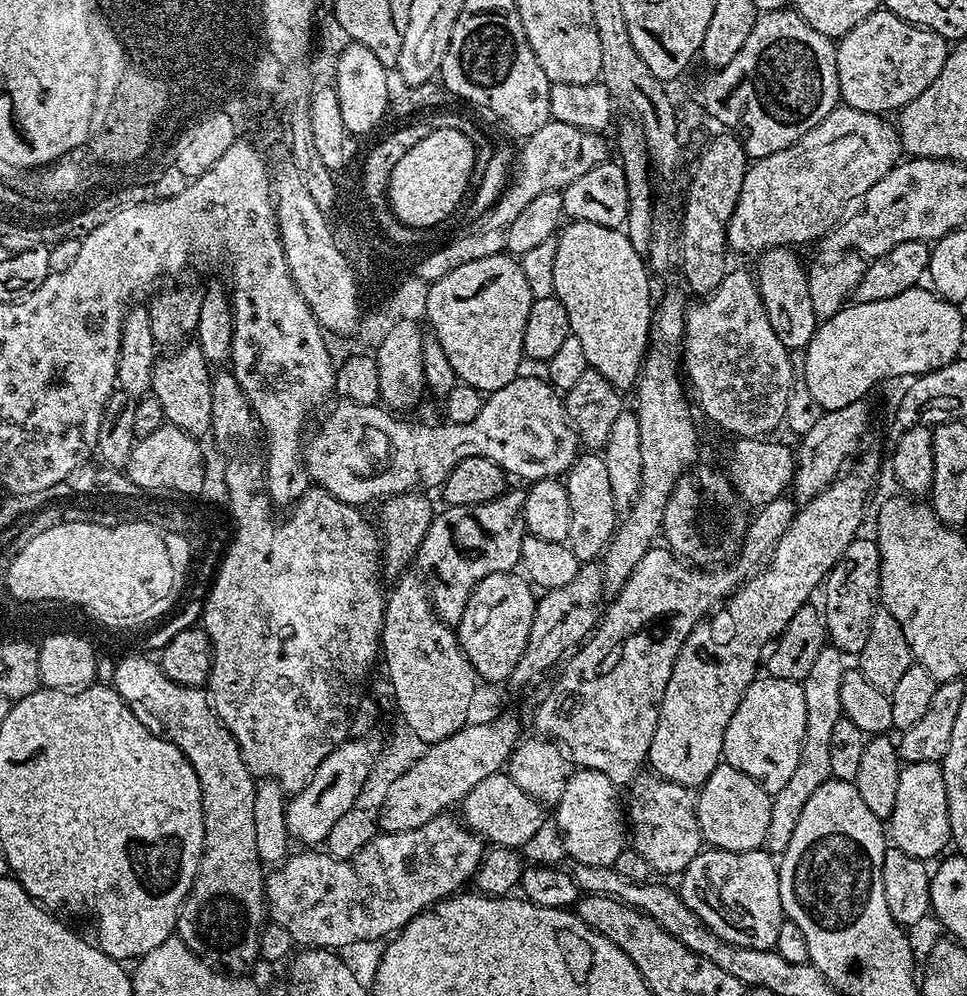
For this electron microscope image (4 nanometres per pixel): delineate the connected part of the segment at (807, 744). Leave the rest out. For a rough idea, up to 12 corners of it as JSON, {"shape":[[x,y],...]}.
{"shape":[[826,646],[802,681],[806,734],[772,796],[767,851],[782,854],[827,780],[845,653]]}

